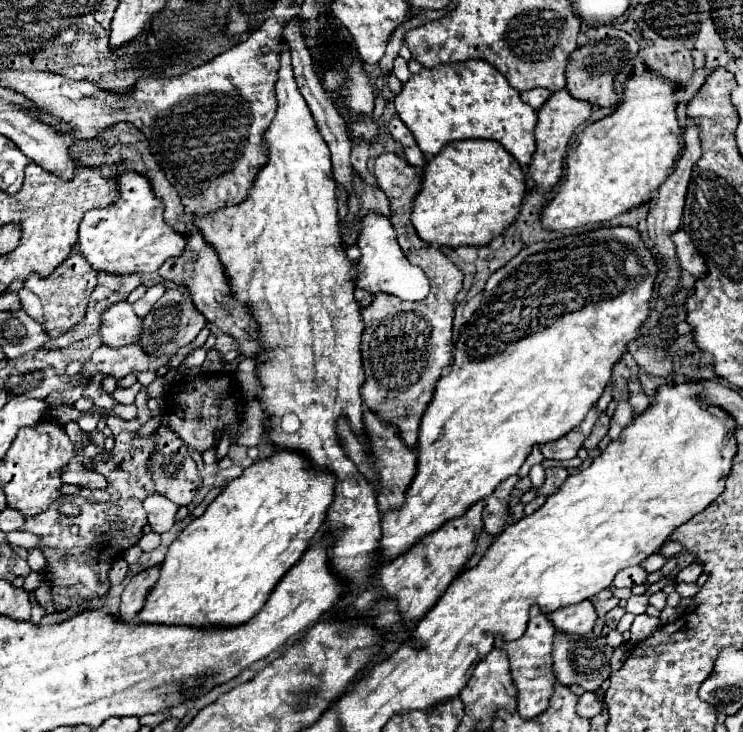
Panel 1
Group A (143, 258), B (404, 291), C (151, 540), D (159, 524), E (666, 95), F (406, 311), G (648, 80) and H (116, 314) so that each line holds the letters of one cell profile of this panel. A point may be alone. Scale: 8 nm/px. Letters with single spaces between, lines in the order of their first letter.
A
B
C
D
E G
F
H

